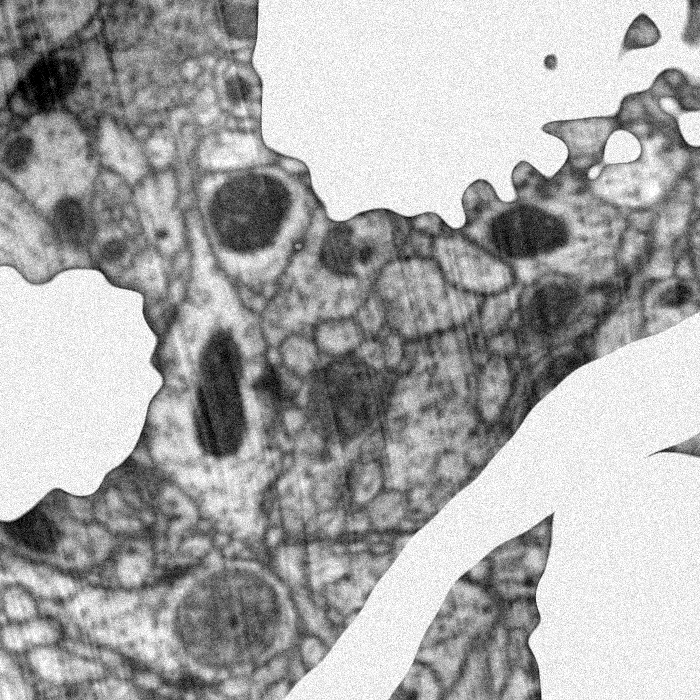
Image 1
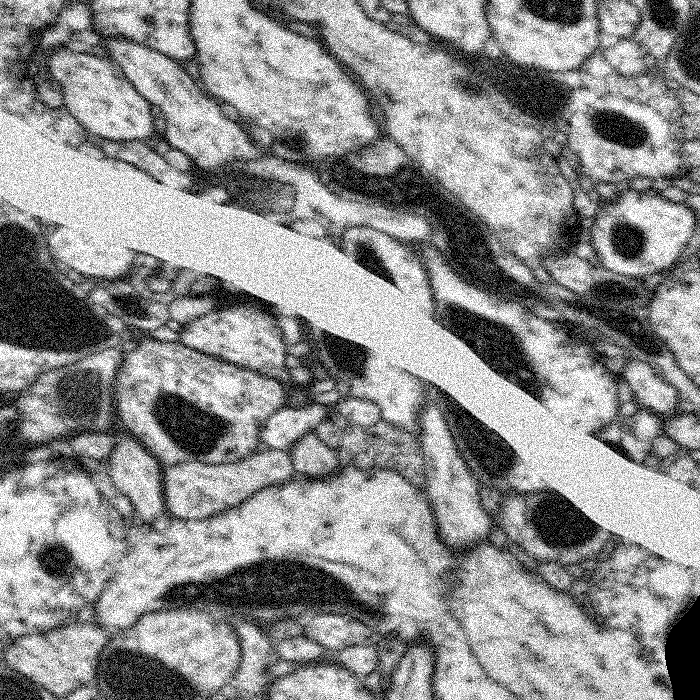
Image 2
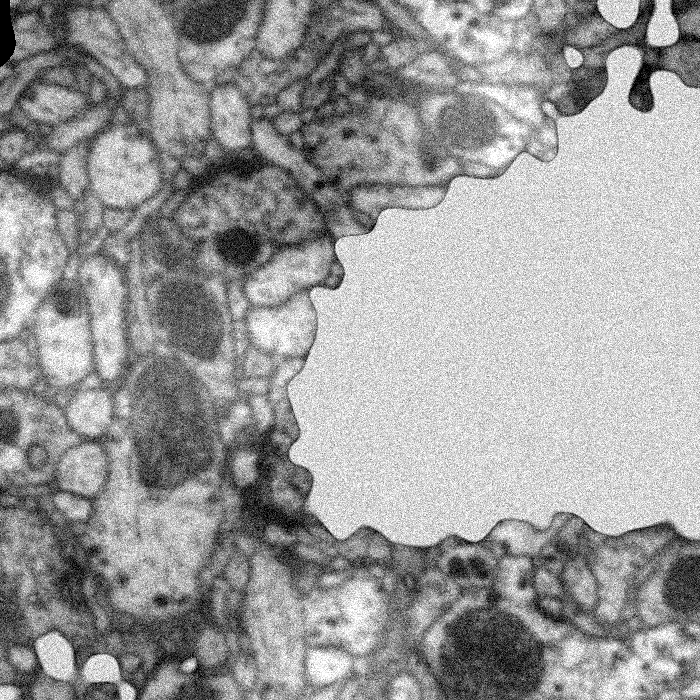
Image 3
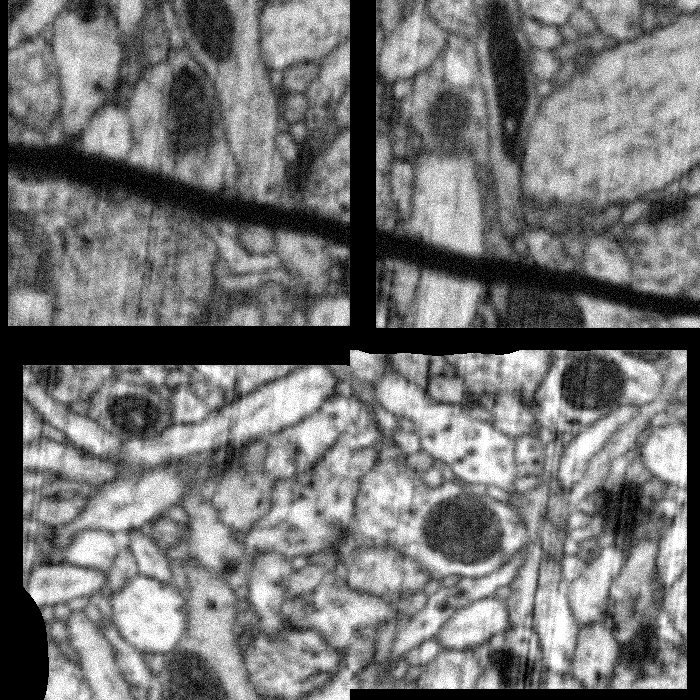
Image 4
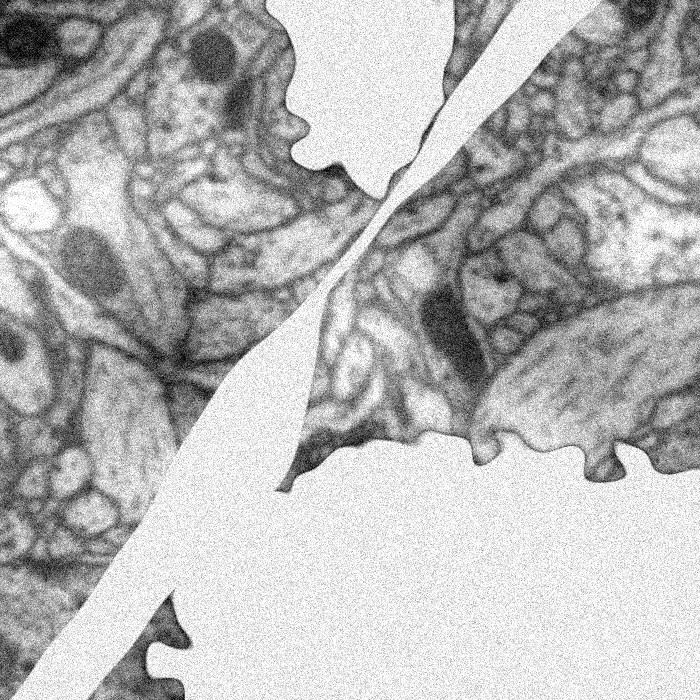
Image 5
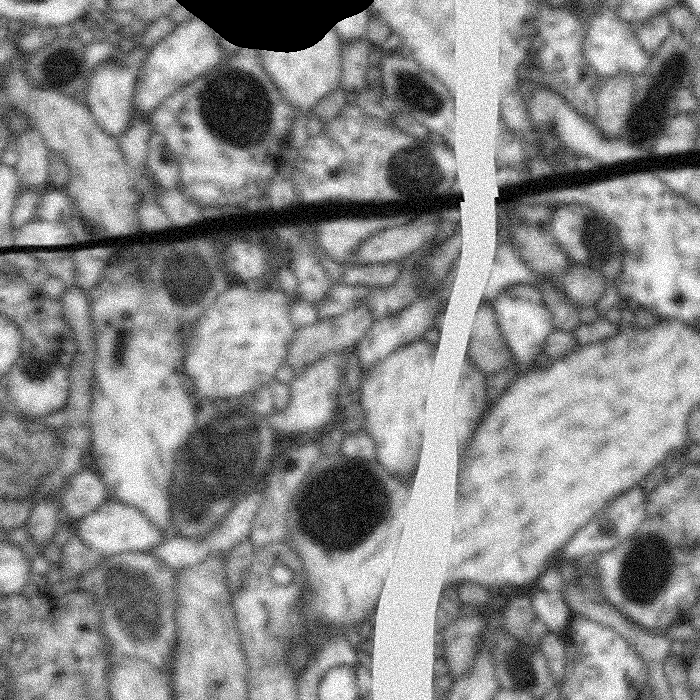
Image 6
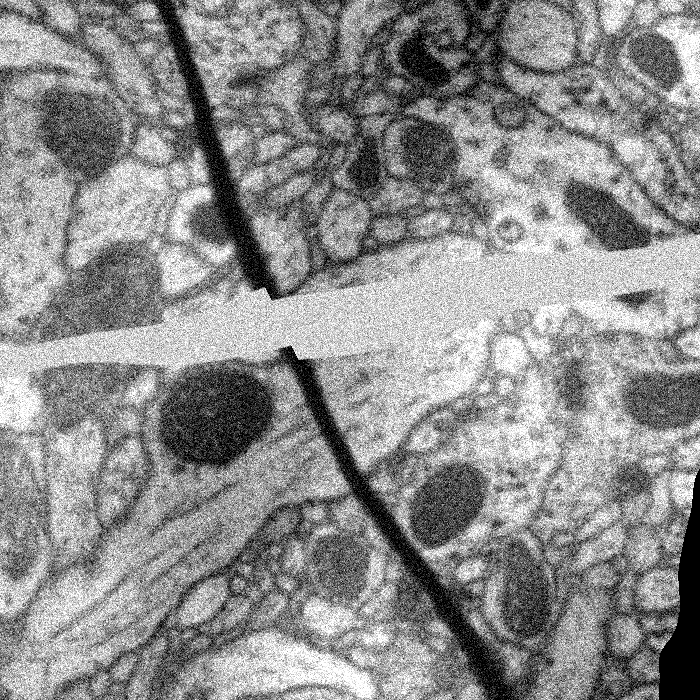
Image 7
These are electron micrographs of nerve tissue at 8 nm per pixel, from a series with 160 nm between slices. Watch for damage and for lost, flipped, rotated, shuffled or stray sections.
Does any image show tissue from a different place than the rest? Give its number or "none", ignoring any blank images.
2

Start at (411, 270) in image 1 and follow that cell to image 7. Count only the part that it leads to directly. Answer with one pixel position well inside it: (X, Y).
(121, 203)

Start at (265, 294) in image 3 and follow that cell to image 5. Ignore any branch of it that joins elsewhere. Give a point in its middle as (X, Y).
(260, 262)

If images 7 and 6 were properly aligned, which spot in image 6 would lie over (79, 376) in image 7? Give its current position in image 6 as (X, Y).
(197, 493)

